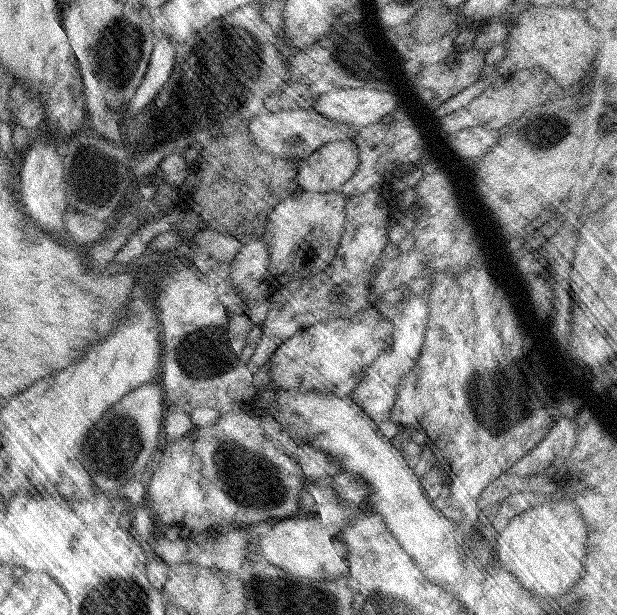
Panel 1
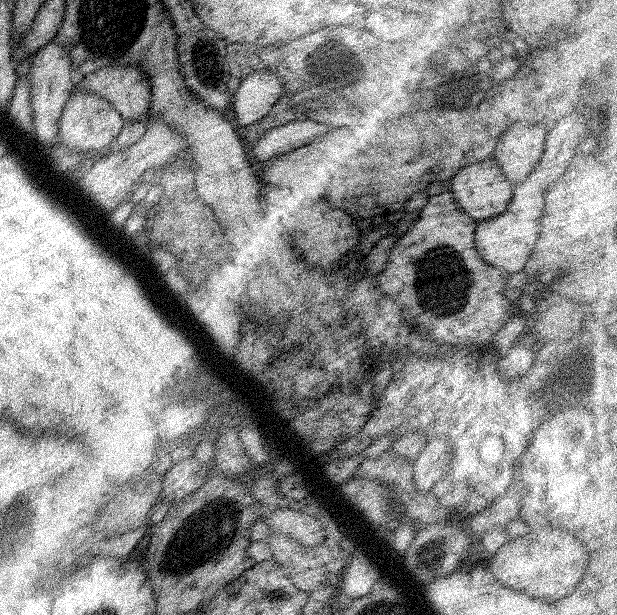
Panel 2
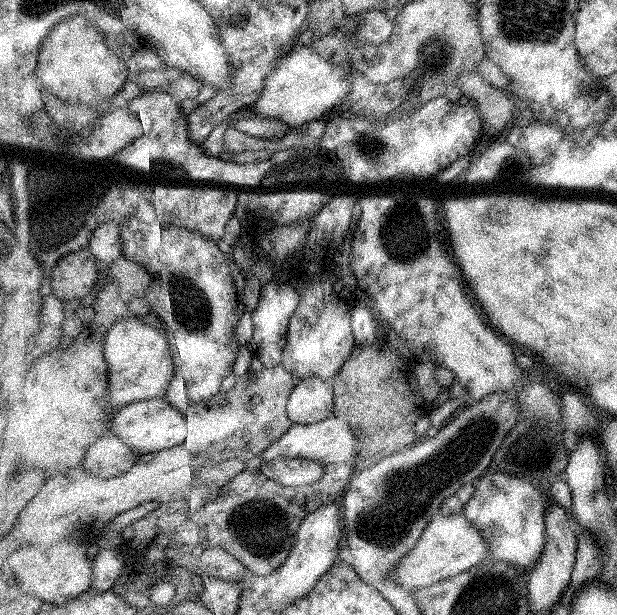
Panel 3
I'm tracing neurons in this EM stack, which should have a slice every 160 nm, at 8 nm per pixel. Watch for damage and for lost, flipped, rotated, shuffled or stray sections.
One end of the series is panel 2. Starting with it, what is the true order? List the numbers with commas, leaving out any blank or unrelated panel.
2, 3, 1

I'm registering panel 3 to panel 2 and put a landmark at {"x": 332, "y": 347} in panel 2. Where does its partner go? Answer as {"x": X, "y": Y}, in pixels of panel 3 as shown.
{"x": 269, "y": 242}

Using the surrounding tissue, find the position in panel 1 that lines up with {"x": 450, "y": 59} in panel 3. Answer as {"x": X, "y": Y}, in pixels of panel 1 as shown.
{"x": 187, "y": 568}

